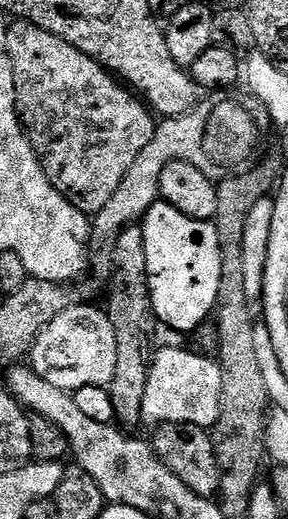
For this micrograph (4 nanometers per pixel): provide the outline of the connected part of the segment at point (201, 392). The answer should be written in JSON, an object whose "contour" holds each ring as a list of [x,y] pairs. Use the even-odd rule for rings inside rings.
{"contour":[[[189,348],[162,349],[153,354],[150,374],[144,387],[142,421],[155,421],[155,426],[197,425],[209,430],[220,415],[222,369],[217,360],[192,355]]]}

